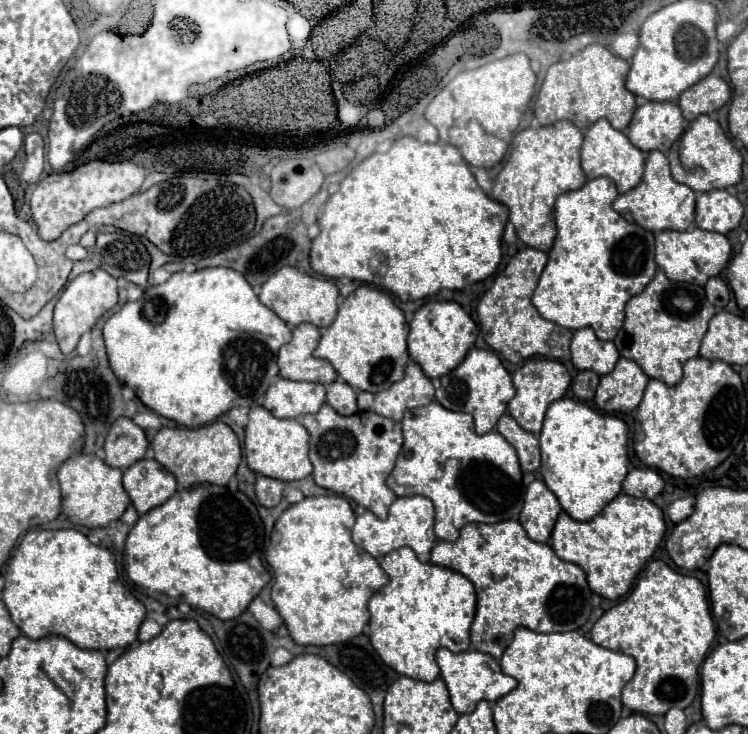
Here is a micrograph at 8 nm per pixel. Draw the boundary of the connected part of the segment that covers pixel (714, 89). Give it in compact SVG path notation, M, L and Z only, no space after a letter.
M708 74L700 82L696 82L692 88L684 90L680 94L680 108L684 114L684 120L692 122L696 116L702 114L714 114L718 108L722 108L730 100L732 92L724 78L716 74Z

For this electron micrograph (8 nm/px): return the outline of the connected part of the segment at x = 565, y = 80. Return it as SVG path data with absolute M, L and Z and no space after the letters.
M590 44L580 54L570 60L554 62L540 86L538 100L534 104L534 114L542 126L554 124L558 120L570 120L578 128L590 128L596 120L608 118L616 130L624 130L636 110L636 98L626 88L626 74L630 64L614 56L602 44Z

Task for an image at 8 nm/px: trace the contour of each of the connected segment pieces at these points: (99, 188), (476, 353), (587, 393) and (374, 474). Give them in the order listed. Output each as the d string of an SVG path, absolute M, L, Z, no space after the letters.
M92 160L72 172L60 172L50 174L44 180L40 180L32 192L30 208L34 222L38 226L40 236L44 240L56 240L66 228L80 222L88 212L94 208L108 206L112 202L120 202L132 194L136 194L146 178L146 168L138 166L134 162L104 162L104 160Z
M472 348L458 368L442 376L440 388L436 390L436 402L440 402L444 408L454 412L468 412L474 416L478 434L486 434L496 426L498 418L506 412L506 406L512 400L512 396L514 384L502 360L494 350L480 350L480 348Z
M582 370L582 372L578 372L578 376L572 382L572 392L578 400L592 400L594 392L598 388L598 382L600 382L600 376L596 372Z
M324 404L316 414L302 416L300 422L310 432L314 482L372 510L378 518L388 516L388 508L396 500L396 494L386 486L386 478L390 476L402 448L402 424L374 412L340 416L328 404Z

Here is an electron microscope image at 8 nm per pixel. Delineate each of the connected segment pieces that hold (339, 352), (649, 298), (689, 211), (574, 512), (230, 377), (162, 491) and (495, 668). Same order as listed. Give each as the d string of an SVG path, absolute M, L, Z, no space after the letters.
M362 284L338 308L338 316L332 326L324 330L314 356L328 360L336 368L338 376L352 388L380 392L404 378L408 362L406 338L408 322L404 312L394 304L392 296L380 288Z
M658 270L652 282L628 300L624 326L616 334L614 344L624 358L634 360L650 378L674 386L682 378L684 362L698 356L700 342L714 314L716 308L706 300L704 288L694 284L690 288L688 284L672 282L662 270Z
M652 150L646 156L646 168L644 168L642 182L636 188L620 194L618 200L614 202L614 208L626 220L640 224L642 228L648 228L650 232L660 232L660 230L692 228L694 226L694 204L696 204L696 192L690 186L676 182L670 174L668 158L662 152Z
M560 398L548 406L544 426L540 432L540 450L542 450L542 466L540 474L546 486L556 494L560 506L574 518L574 520L590 520L600 510L620 494L624 476L628 474L628 426L622 418L598 412L578 400Z
M218 266L218 268L204 268L204 270L196 270L192 274L188 272L176 272L170 276L168 282L156 286L156 288L150 288L150 292L146 292L146 296L142 300L136 300L136 302L128 302L124 304L116 314L112 314L106 322L104 322L104 342L106 342L106 350L108 350L108 358L110 358L110 364L112 364L112 370L116 372L118 380L126 386L130 386L136 396L154 412L158 412L160 416L164 418L170 418L174 420L176 424L180 426L188 426L188 428L198 428L198 426L204 426L204 424L210 424L214 422L220 414L228 412L230 408L234 406L252 406L252 394L254 394L254 404L262 404L264 400L264 392L268 390L268 386L278 378L278 364L276 364L276 358L278 358L278 350L280 346L284 346L288 340L292 338L292 330L290 326L280 320L270 308L266 308L258 296L254 294L252 286L246 282L244 274L238 272L238 270L232 270L232 268L224 268L224 266Z
M138 460L124 470L124 488L138 514L164 504L176 492L176 478L156 460Z
M440 648L436 652L436 662L440 666L440 672L442 672L442 680L446 682L448 686L448 692L450 692L450 700L452 700L452 706L458 714L468 714L476 708L476 704L480 700L488 700L488 702L496 702L500 700L502 696L506 696L508 692L512 692L516 688L516 680L512 676L506 676L500 668L500 664L490 656L490 654L484 654L484 652L478 652L478 650L466 650L466 652L450 652L446 648Z

